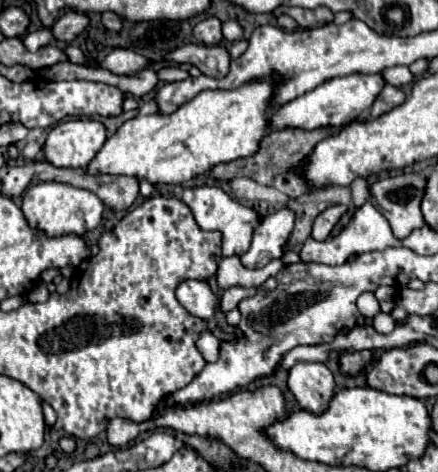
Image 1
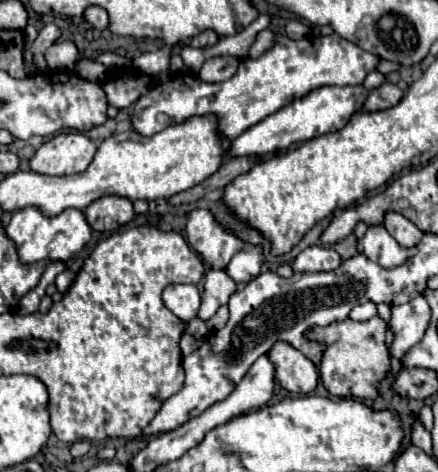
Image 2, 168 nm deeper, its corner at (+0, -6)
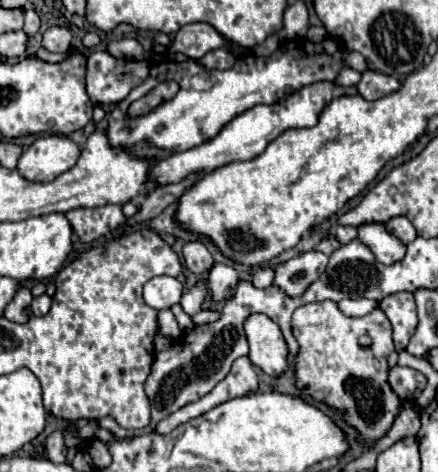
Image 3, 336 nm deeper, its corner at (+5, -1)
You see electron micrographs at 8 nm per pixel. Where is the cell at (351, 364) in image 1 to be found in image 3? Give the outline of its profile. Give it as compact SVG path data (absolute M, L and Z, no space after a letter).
M316 302L300 306L292 316L292 332L300 344L296 358L296 384L334 408L340 408L346 420L360 430L366 446L372 446L388 432L398 410L400 398L386 384L388 356L394 350L392 326L386 314L376 308L362 318L348 318L336 302Z

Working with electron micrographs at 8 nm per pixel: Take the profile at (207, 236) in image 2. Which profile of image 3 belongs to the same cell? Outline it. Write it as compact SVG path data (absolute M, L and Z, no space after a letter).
M196 238L196 240L184 244L184 264L190 272L204 274L214 266L214 258L212 258L210 250L206 248L206 244L200 238Z

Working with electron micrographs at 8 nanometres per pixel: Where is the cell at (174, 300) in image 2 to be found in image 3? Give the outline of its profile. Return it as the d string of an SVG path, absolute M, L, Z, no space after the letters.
M156 276L144 284L144 300L148 306L156 310L172 308L180 302L184 286L178 278L172 276Z

